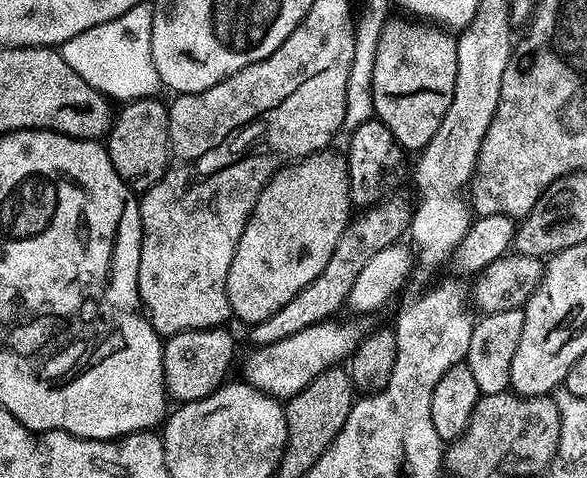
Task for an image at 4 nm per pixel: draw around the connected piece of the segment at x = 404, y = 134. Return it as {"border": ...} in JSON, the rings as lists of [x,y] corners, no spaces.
{"border":[[[386,21],[375,54],[373,113],[376,121],[391,128],[391,136],[395,136],[402,150],[420,152],[431,136],[439,132],[439,124],[443,124],[443,116],[447,116],[447,108],[451,108],[457,71],[457,40],[439,28],[393,21]]]}

